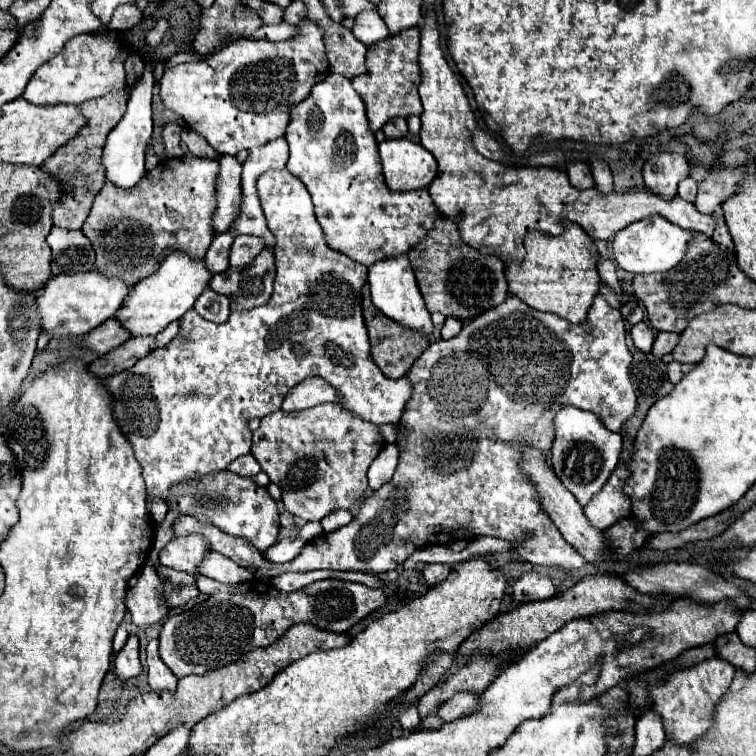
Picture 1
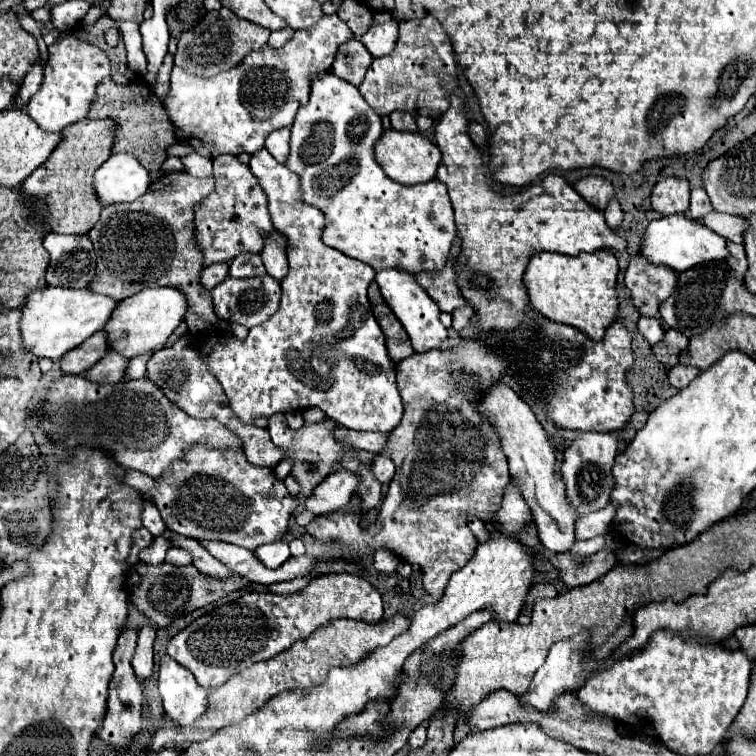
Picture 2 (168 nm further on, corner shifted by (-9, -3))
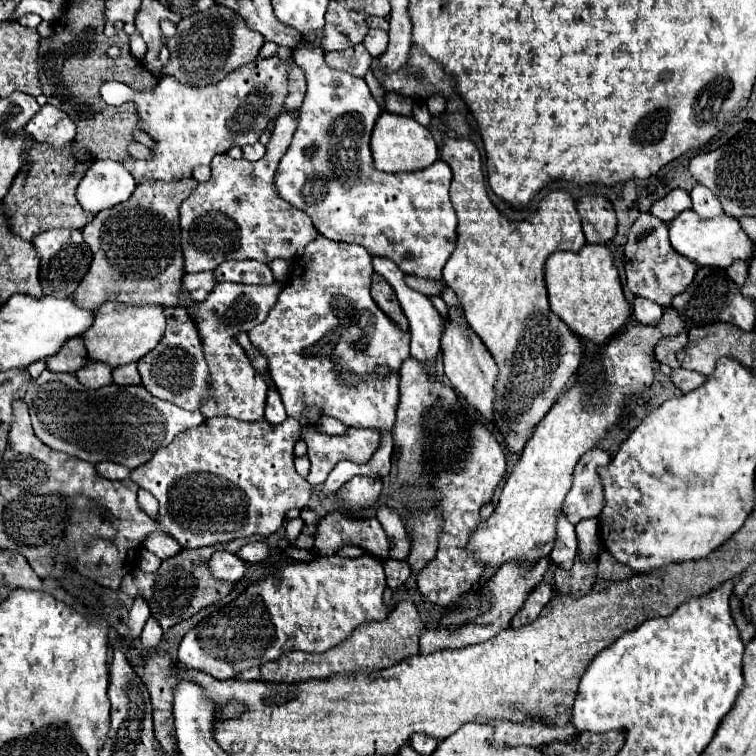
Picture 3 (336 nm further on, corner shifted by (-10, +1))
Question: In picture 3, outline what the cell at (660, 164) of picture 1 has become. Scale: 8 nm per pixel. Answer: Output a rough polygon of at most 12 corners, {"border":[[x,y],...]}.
{"border":[[672,189],[652,205],[650,213],[672,221],[690,209],[688,191]]}

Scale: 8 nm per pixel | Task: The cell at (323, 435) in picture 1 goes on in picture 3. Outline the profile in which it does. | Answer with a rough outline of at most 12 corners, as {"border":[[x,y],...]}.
{"border":[[268,391],[266,421],[280,425],[286,409],[276,391]]}

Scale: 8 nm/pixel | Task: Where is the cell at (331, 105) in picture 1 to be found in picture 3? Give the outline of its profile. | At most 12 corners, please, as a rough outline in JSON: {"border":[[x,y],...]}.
{"border":[[296,47],[278,195],[320,235],[440,279],[450,167],[374,167],[364,79]]}

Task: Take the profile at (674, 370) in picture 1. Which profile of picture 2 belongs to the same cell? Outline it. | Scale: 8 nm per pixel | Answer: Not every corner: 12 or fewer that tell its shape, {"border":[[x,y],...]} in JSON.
{"border":[[687,365],[669,369],[669,383],[675,389],[687,387],[699,369]]}

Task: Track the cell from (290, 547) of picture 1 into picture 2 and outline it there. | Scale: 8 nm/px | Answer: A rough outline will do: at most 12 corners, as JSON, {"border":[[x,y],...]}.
{"border":[[285,541],[255,549],[255,557],[269,569],[289,559]]}

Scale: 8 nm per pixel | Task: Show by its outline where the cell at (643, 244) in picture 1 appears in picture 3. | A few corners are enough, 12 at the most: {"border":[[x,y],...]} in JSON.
{"border":[[692,209],[668,223],[676,253],[726,269],[754,253],[738,221],[700,219]]}

